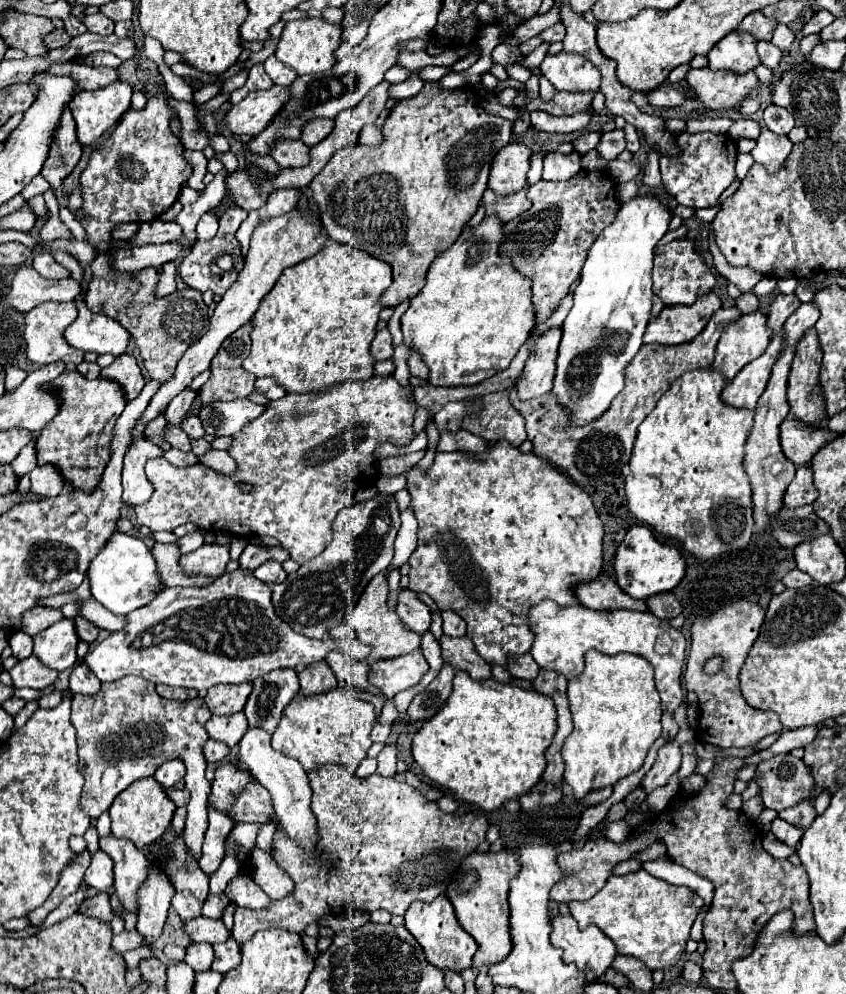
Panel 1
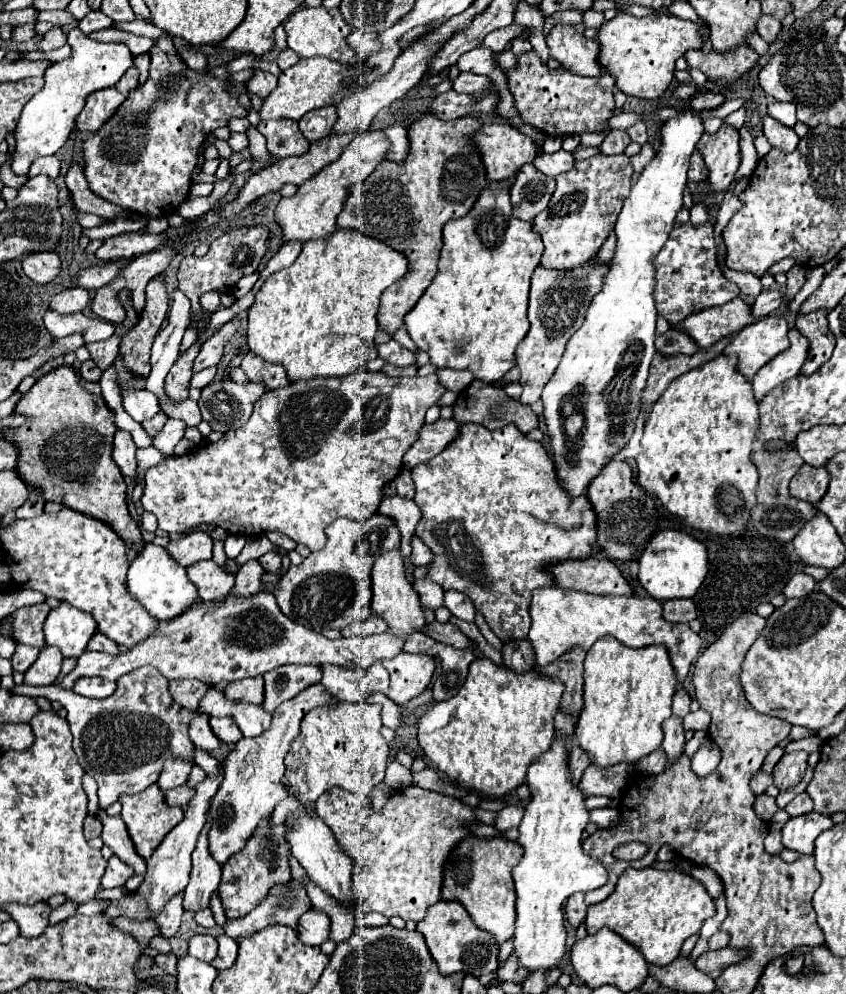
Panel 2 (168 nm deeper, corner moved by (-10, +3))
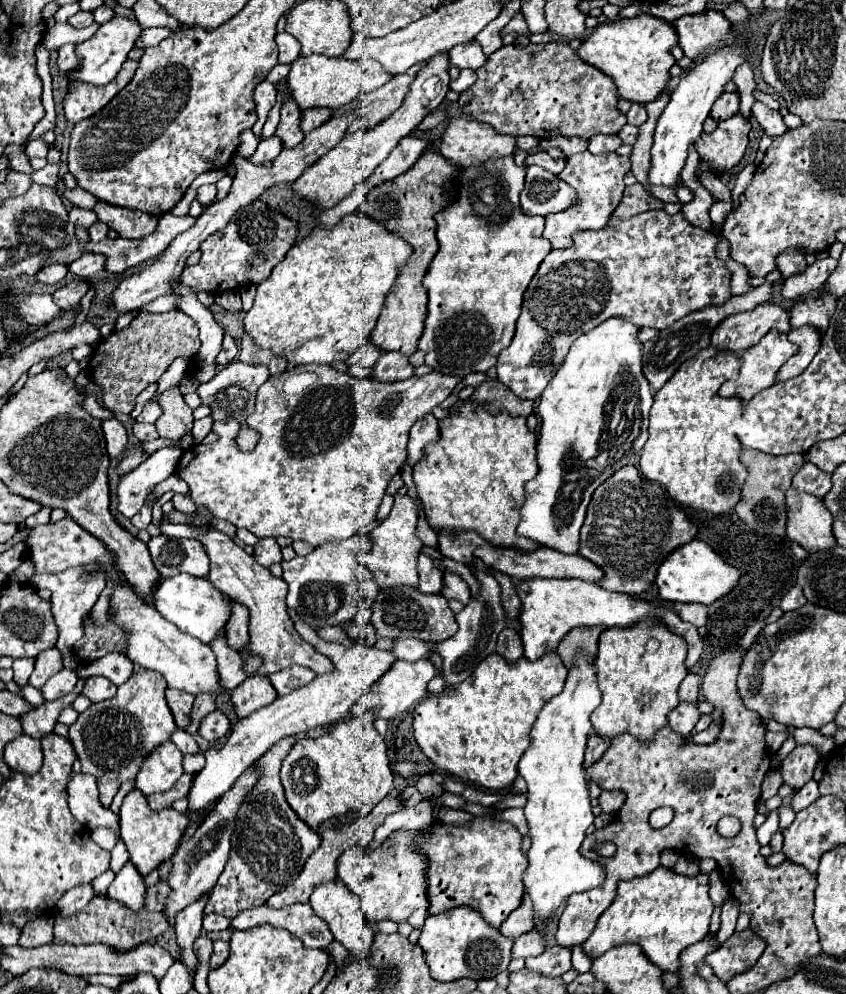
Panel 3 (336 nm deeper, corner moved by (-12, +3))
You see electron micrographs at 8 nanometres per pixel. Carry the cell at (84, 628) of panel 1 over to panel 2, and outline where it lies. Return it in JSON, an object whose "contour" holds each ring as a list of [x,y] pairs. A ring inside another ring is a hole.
{"contour":[[[96,633],[96,635],[90,639],[88,649],[90,649],[90,651],[104,651],[104,653],[110,653],[110,655],[118,655],[118,653],[120,653],[120,647],[118,647],[114,641],[106,639],[106,635],[102,635],[102,633]]]}

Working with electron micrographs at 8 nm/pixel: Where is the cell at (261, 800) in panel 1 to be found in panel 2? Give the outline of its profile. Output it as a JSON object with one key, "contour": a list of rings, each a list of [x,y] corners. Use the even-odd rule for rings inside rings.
{"contour":[[[316,683],[314,687],[308,687],[302,691],[302,695],[296,695],[294,699],[282,703],[276,707],[272,715],[270,727],[258,735],[258,737],[242,737],[236,743],[236,749],[226,757],[226,775],[222,781],[222,787],[218,789],[218,795],[214,797],[210,805],[212,815],[212,827],[208,831],[208,851],[210,855],[224,865],[230,855],[240,851],[258,825],[264,815],[270,815],[282,799],[286,799],[286,787],[282,787],[282,775],[286,771],[284,757],[288,751],[288,743],[292,743],[294,737],[300,733],[300,721],[304,717],[304,711],[312,711],[314,707],[328,703],[332,695],[322,687],[322,683]]]}

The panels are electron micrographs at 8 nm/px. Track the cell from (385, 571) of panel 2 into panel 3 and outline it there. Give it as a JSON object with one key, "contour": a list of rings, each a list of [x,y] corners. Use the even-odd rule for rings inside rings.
{"contour":[[[396,495],[394,507],[388,515],[386,521],[382,521],[372,533],[372,545],[366,545],[360,553],[360,561],[372,571],[376,583],[380,585],[380,589],[386,587],[418,587],[418,571],[416,571],[416,557],[422,549],[422,543],[416,539],[414,531],[416,531],[416,523],[418,523],[418,507],[416,503],[408,497],[408,495]]]}

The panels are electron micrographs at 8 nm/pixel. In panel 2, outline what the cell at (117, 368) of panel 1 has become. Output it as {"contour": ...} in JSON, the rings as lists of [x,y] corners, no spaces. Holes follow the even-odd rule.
{"contour":[[[142,389],[142,391],[122,391],[122,399],[124,399],[126,413],[138,423],[152,419],[160,411],[158,397],[150,391],[146,391],[146,389]]]}

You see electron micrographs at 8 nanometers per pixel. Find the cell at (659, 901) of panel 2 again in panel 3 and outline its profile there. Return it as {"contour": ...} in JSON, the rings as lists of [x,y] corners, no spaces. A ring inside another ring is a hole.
{"contour":[[[660,865],[648,875],[618,883],[616,899],[600,915],[600,921],[582,947],[588,957],[598,957],[610,947],[636,943],[662,971],[674,973],[680,967],[680,951],[708,935],[712,911],[714,905],[708,897],[708,885],[702,885],[696,877],[684,877]]]}

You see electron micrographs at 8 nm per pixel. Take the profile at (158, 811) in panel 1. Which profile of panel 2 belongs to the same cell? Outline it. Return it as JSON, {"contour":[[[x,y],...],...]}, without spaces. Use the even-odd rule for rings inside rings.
{"contour":[[[150,785],[144,791],[134,793],[134,795],[122,795],[120,803],[122,803],[120,817],[126,823],[126,829],[130,833],[130,839],[138,855],[144,859],[150,859],[150,855],[162,843],[162,839],[184,819],[184,811],[180,807],[168,807],[164,803],[164,793],[158,791],[158,785]]]}

